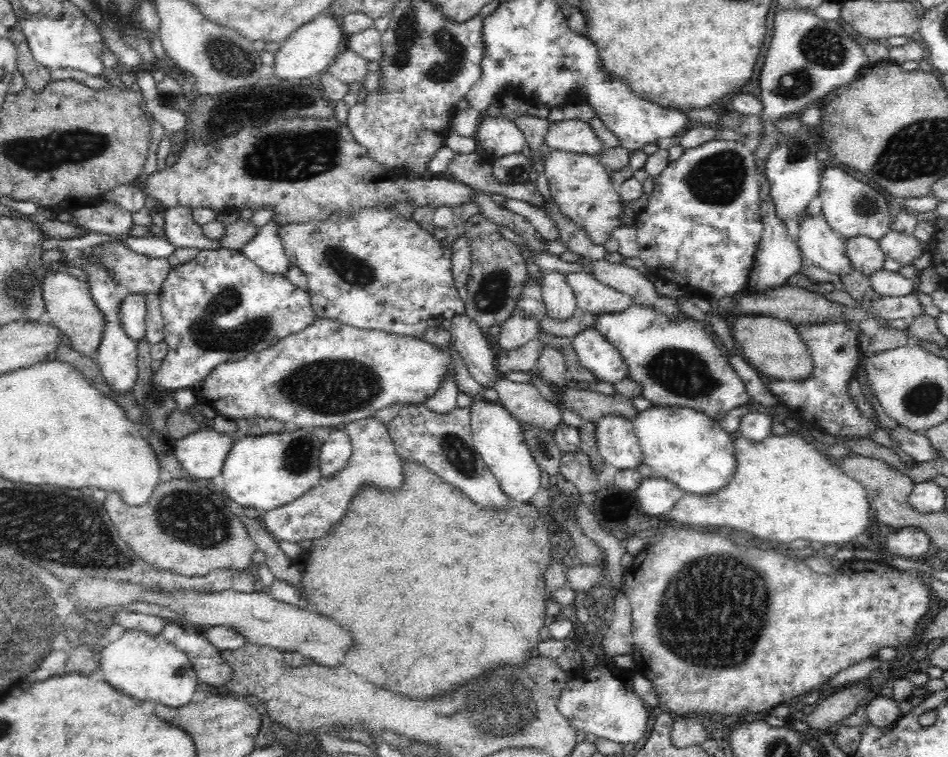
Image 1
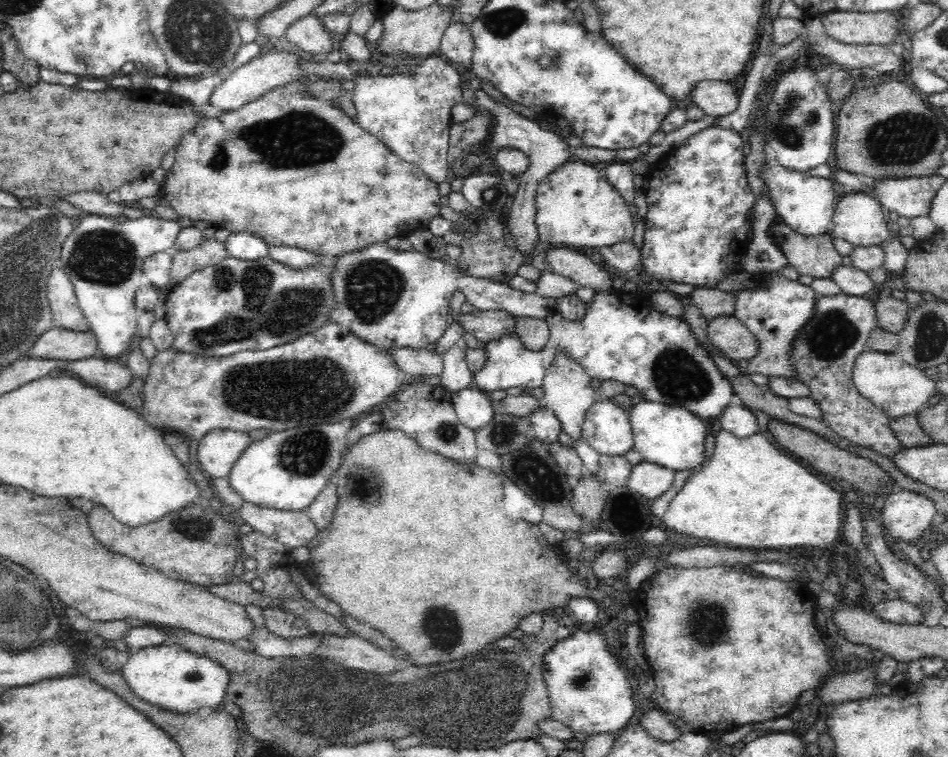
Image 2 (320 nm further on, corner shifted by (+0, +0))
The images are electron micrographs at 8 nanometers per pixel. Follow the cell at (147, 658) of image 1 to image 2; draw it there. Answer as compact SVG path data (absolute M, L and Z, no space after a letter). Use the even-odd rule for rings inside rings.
M158 645L131 652L120 674L142 700L172 710L189 713L209 706L214 709L227 695L230 673L219 662L188 650L177 650L169 645Z

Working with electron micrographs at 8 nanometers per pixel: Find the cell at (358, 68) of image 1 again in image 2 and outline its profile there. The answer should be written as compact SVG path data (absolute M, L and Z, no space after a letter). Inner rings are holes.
M312 13L296 20L284 37L292 46L310 52L310 55L328 53L338 47L337 39L326 32L321 20Z

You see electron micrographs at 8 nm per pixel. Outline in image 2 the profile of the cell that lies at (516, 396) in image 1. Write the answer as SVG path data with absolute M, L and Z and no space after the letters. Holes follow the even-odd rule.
M386 348L385 352L392 357L394 364L400 369L400 374L409 382L421 376L436 376L443 372L442 356L420 348Z

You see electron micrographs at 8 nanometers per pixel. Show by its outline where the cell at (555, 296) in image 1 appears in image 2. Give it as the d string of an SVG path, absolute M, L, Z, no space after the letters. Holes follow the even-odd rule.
M556 353L550 368L547 368L546 376L543 378L544 397L542 405L554 411L560 430L564 431L571 437L571 444L576 444L582 439L582 425L586 412L596 402L594 392L590 385L591 378L588 376L585 368L582 368L578 361L570 359L565 353Z

